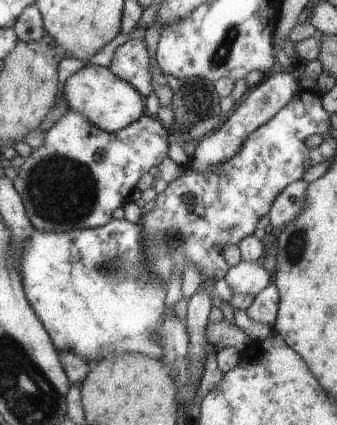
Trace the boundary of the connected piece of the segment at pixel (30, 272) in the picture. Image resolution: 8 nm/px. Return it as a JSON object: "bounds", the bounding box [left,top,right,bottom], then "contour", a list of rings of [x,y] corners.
{"bounds":[19,218,167,363],"contour":[[[111,218],[97,228],[60,233],[35,230],[21,247],[20,255],[19,274],[27,302],[57,351],[73,353],[91,363],[112,353],[139,353],[161,362],[162,352],[155,329],[166,312],[167,285],[148,275],[148,268],[142,261],[140,225]]]}

